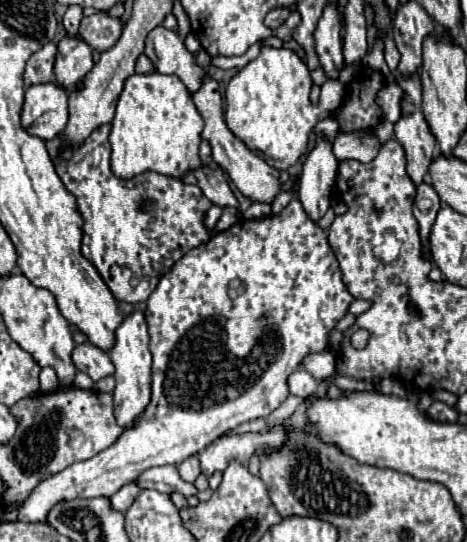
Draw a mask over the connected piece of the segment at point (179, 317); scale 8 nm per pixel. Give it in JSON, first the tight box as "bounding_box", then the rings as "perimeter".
{"bounding_box":[18,198,354,522],"perimeter":[[[294,198],[280,214],[270,214],[266,218],[254,218],[254,220],[246,220],[240,218],[234,226],[230,226],[224,232],[218,232],[216,236],[212,236],[208,242],[192,248],[190,252],[186,252],[172,268],[168,274],[164,274],[156,286],[156,290],[148,296],[146,300],[146,320],[148,320],[148,332],[150,332],[150,352],[152,352],[152,398],[146,406],[146,410],[138,416],[138,420],[126,428],[118,440],[108,446],[106,450],[98,452],[96,456],[76,462],[72,466],[68,466],[66,470],[42,480],[34,492],[22,502],[22,506],[18,508],[18,520],[20,522],[44,522],[46,520],[46,512],[50,512],[50,508],[58,502],[58,500],[74,500],[74,498],[90,498],[90,496],[112,496],[114,492],[118,492],[124,484],[132,482],[134,478],[138,478],[138,474],[142,474],[146,468],[154,468],[154,466],[178,466],[180,462],[184,462],[186,458],[190,458],[192,454],[202,452],[208,444],[212,444],[220,434],[224,434],[230,428],[236,428],[242,422],[254,420],[254,418],[262,418],[268,416],[272,410],[276,410],[286,398],[288,398],[288,384],[286,378],[290,376],[290,372],[298,370],[302,358],[306,354],[312,352],[322,352],[328,348],[328,332],[336,326],[336,322],[346,314],[350,302],[354,298],[350,296],[350,292],[346,290],[344,282],[342,282],[342,270],[338,266],[338,260],[334,256],[334,250],[328,244],[328,236],[326,230],[322,230],[302,208],[300,200]]]}

